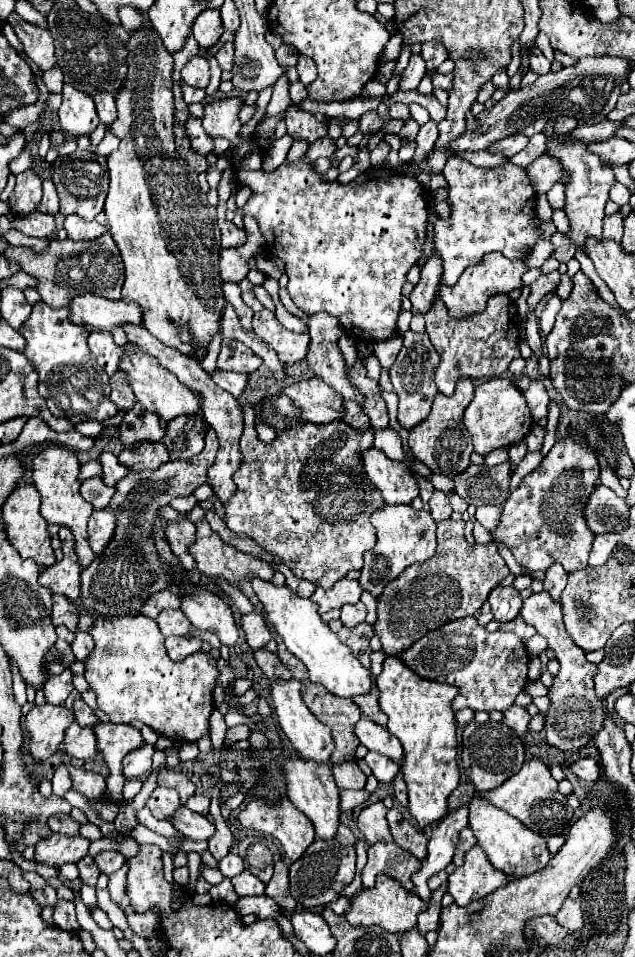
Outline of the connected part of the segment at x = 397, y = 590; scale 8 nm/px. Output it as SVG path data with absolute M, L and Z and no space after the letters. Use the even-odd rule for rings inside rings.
M442 520L438 522L438 550L432 560L426 560L424 564L412 564L408 566L396 580L388 582L384 592L378 598L378 620L374 624L374 632L378 634L382 642L382 650L386 656L394 656L404 652L404 648L412 646L416 640L426 636L428 632L458 620L462 616L474 616L480 606L486 602L488 594L492 588L500 584L504 576L510 574L506 562L498 554L498 548L494 542L488 544L474 544L470 546L466 536L464 536L464 520L454 522L454 520Z

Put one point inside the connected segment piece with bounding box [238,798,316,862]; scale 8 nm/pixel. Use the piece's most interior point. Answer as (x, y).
(294, 830)

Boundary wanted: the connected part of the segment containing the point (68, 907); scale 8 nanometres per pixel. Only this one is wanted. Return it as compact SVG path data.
M58 900L56 910L54 910L54 924L60 926L60 928L64 928L64 930L70 930L70 932L78 932L80 930L80 924L76 920L74 904L72 902Z

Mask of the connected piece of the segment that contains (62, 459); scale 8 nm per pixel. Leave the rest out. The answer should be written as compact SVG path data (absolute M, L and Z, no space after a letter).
M58 444L46 446L32 460L32 480L42 496L40 514L44 516L44 520L48 524L64 524L72 530L72 534L76 538L76 554L80 558L80 564L88 566L94 560L94 552L88 544L88 534L86 534L86 524L92 514L92 504L82 500L82 494L80 494L82 482L78 480L78 474L80 474L80 462L78 462L76 454L64 446L58 446Z

